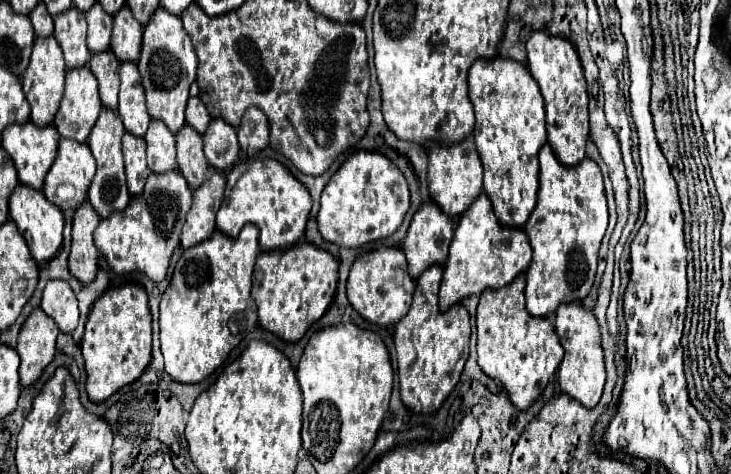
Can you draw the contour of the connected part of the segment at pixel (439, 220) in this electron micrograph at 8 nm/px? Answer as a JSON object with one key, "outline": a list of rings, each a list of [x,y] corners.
{"outline":[[[434,201],[422,203],[412,217],[408,235],[402,245],[408,257],[410,275],[418,277],[430,265],[444,265],[452,235],[452,217],[446,215]]]}

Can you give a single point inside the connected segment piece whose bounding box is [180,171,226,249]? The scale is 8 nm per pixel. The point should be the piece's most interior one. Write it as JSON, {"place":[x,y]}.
{"place":[199,224]}

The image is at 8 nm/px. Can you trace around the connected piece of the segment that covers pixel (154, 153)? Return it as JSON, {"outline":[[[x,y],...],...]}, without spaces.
{"outline":[[[152,121],[144,141],[148,145],[148,167],[154,173],[164,173],[176,169],[176,139],[174,133],[162,123]]]}

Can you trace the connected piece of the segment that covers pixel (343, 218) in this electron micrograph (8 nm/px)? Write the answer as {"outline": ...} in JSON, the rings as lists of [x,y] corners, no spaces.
{"outline":[[[358,151],[340,165],[324,187],[318,211],[318,229],[330,243],[340,247],[360,247],[392,235],[402,225],[408,207],[408,183],[394,161],[376,151]]]}

